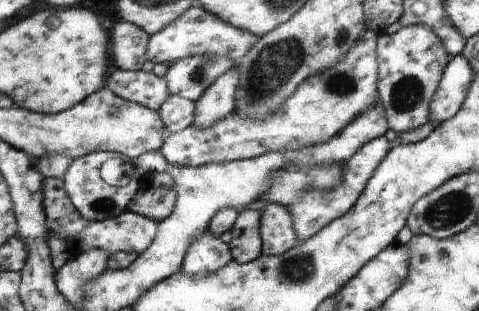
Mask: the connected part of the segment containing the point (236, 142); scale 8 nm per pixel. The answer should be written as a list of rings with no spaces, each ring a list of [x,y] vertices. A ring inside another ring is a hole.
[[[368,28],[352,50],[331,69],[314,74],[296,94],[288,96],[280,108],[262,120],[246,120],[236,111],[206,130],[188,127],[170,133],[160,152],[172,166],[202,166],[208,162],[238,161],[259,157],[264,153],[302,150],[324,144],[338,136],[356,116],[364,114],[379,100],[379,33]]]

